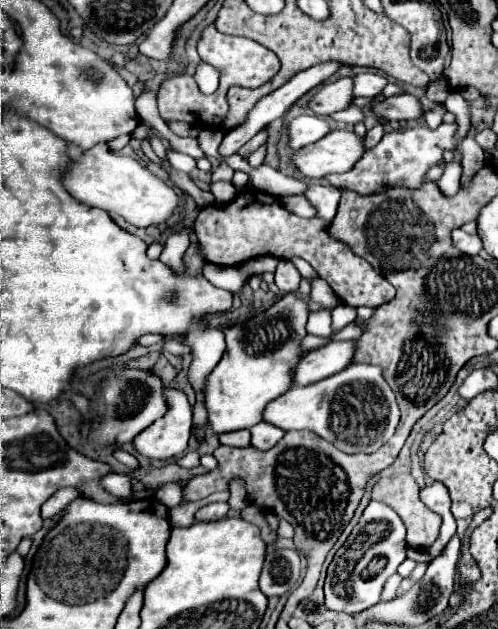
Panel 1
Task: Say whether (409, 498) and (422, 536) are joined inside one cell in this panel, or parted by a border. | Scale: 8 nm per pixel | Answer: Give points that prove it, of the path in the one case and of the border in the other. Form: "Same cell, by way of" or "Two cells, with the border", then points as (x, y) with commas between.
Same cell, by way of (409, 519)

